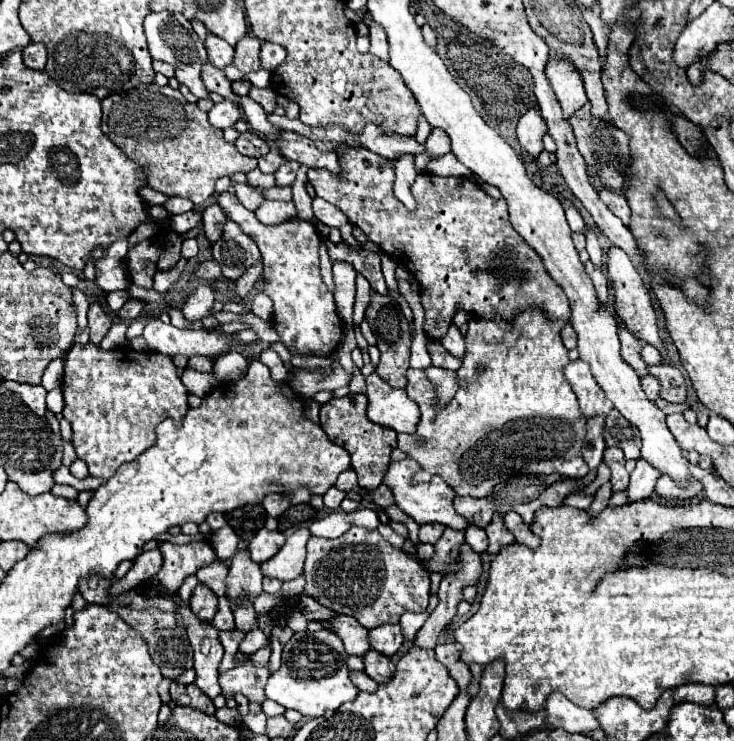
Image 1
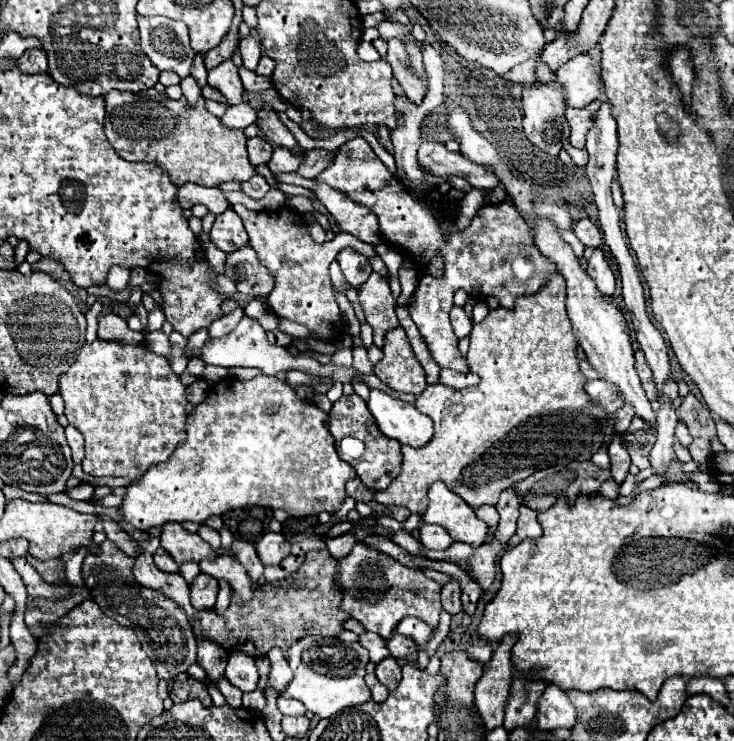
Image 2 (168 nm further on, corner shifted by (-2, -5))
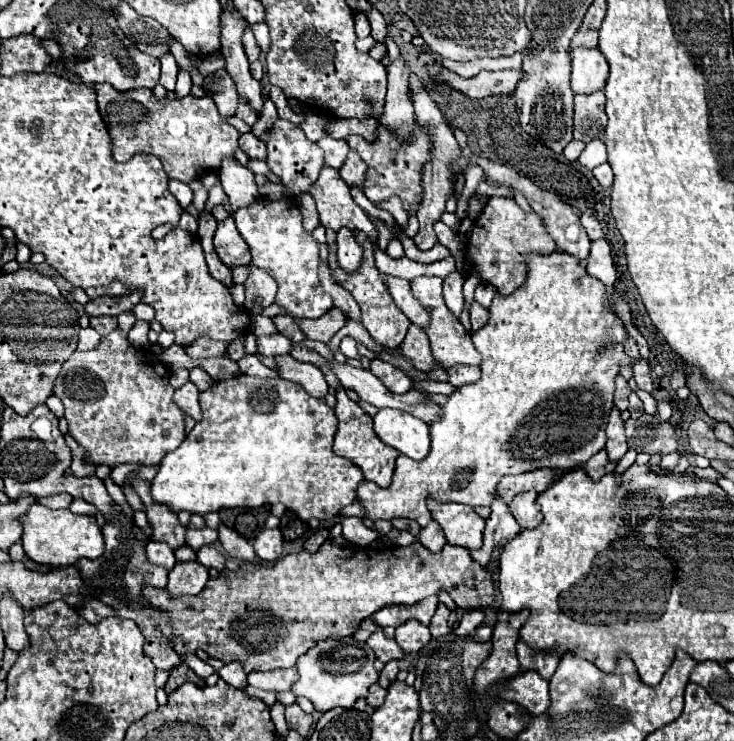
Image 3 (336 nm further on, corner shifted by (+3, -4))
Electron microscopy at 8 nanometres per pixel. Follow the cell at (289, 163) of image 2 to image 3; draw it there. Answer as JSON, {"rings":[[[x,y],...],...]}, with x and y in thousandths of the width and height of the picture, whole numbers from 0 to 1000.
{"rings":[[[376,162],[373,170],[368,173],[368,186],[362,192],[365,197],[365,224],[368,229],[384,243],[384,248],[401,262],[414,262],[420,259],[420,254],[425,251],[425,246],[431,246],[439,224],[441,224],[441,208],[439,208],[439,200],[431,194],[431,192],[422,192],[411,173],[398,167],[398,165],[390,165],[390,162]]]}

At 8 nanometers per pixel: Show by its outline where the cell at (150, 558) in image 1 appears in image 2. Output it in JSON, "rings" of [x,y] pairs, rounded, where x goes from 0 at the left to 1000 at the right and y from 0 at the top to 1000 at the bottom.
{"rings":[[[219,738],[211,744],[208,754],[211,754],[211,762],[214,762],[219,771],[225,771],[225,773],[241,773],[241,771],[244,771],[241,760],[238,760],[238,757],[233,754],[233,749],[230,749],[225,741],[219,741]]]}

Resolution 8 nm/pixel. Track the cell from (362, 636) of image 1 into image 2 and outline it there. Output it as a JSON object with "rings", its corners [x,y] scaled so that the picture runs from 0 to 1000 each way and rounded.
{"rings":[[[492,854],[489,857],[489,868],[503,879],[503,887],[508,895],[516,895],[519,889],[530,887],[530,879],[527,879],[527,870],[525,870],[525,862],[519,862],[514,854]]]}

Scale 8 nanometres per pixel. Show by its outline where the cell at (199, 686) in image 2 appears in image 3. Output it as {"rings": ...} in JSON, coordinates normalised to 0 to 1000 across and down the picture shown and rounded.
{"rings":[[[251,893],[237,899],[237,904],[232,907],[232,918],[226,923],[226,934],[234,934],[237,928],[243,928],[248,920],[264,920],[270,926],[278,926],[278,918],[272,912],[267,912]]]}

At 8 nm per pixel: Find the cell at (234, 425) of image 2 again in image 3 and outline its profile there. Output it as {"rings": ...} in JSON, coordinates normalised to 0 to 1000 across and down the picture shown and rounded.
{"rings":[[[324,507],[294,516],[286,526],[272,529],[272,545],[278,567],[218,623],[218,634],[207,648],[207,672],[213,677],[232,683],[237,691],[256,688],[272,696],[300,686],[351,686],[357,680],[384,677],[411,702],[447,702],[485,675],[485,656],[496,642],[488,629],[452,610],[460,564],[444,540],[422,534],[409,518],[395,513],[360,510],[357,521],[338,524]]]}

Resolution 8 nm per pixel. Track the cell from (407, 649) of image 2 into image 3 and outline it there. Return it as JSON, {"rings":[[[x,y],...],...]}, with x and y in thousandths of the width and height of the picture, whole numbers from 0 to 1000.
{"rings":[[[556,837],[540,848],[537,861],[545,869],[545,874],[553,883],[559,883],[559,880],[569,880],[578,869],[583,869],[589,858],[586,858],[583,845],[575,845],[569,837]]]}

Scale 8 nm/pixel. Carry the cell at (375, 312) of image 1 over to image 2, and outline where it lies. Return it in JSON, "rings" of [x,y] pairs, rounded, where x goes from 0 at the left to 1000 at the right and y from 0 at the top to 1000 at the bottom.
{"rings":[[[549,441],[527,447],[522,476],[525,482],[508,498],[508,503],[519,511],[519,517],[525,517],[541,530],[560,530],[560,533],[571,533],[582,522],[579,501],[565,484]]]}

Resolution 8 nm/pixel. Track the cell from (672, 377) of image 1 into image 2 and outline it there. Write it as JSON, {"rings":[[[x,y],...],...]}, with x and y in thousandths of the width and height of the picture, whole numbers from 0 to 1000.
{"rings":[[[941,528],[931,536],[922,557],[944,590],[960,590],[966,595],[974,590],[974,568],[969,563],[969,555]]]}

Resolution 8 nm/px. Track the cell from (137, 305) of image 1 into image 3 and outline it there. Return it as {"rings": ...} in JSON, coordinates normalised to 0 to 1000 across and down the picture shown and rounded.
{"rings":[[[191,393],[166,401],[135,401],[117,410],[117,424],[120,426],[161,426],[166,421],[178,418],[192,406],[192,402],[193,394]]]}

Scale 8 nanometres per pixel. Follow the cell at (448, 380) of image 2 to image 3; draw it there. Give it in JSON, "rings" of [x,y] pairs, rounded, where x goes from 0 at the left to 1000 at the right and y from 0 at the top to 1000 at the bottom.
{"rings":[[[616,494],[610,497],[610,516],[619,521],[632,521],[632,518],[643,518],[654,510],[654,494]]]}

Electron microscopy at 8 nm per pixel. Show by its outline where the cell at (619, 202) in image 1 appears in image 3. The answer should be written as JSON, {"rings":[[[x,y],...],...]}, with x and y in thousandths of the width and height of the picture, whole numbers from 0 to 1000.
{"rings":[[[823,219],[823,221],[812,224],[807,232],[809,232],[812,243],[815,243],[823,254],[831,254],[831,251],[834,251],[834,227],[831,227],[831,221],[828,221],[828,219]]]}

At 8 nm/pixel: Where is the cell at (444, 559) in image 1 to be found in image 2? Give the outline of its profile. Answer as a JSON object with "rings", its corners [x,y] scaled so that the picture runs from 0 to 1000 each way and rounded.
{"rings":[[[612,779],[612,784],[604,789],[601,814],[604,814],[604,822],[609,822],[614,830],[623,830],[628,825],[628,792],[623,781]]]}

